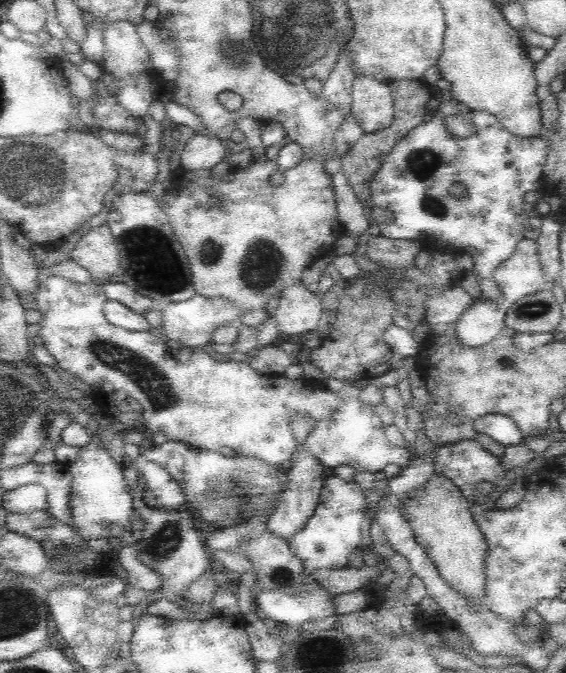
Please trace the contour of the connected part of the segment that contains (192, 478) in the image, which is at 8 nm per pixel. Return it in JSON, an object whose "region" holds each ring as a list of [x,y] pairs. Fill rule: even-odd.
{"region":[[[168,440],[154,450],[144,450],[144,458],[164,468],[182,486],[186,502],[190,502],[192,510],[198,512],[202,520],[210,522],[210,528],[216,526],[216,530],[238,526],[254,516],[268,518],[274,512],[280,494],[284,488],[288,488],[290,482],[290,472],[282,472],[280,468],[252,460],[250,456],[238,454],[228,458],[174,440]]]}

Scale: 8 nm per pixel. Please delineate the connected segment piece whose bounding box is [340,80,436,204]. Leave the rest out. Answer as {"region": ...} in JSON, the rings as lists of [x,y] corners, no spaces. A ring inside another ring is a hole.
{"region":[[[392,80],[390,82],[390,92],[392,92],[392,98],[394,98],[394,122],[392,122],[392,126],[388,126],[386,130],[380,130],[380,132],[364,134],[348,150],[348,154],[340,156],[342,158],[342,172],[348,176],[348,182],[354,188],[354,194],[364,204],[368,204],[372,200],[370,182],[374,180],[374,176],[382,168],[384,160],[388,158],[388,154],[392,152],[392,148],[396,146],[398,140],[404,140],[404,136],[408,136],[408,132],[412,132],[412,128],[420,126],[426,120],[426,110],[428,110],[426,104],[428,104],[428,100],[432,100],[436,96],[434,90],[424,80]]]}

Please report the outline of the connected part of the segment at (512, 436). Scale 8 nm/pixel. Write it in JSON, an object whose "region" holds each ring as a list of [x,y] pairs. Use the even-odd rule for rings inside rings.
{"region":[[[502,414],[482,416],[480,420],[476,420],[474,430],[476,430],[476,434],[490,436],[498,444],[504,444],[506,448],[514,446],[514,444],[524,444],[524,440],[526,440],[522,436],[522,432],[518,430],[518,426],[514,424],[514,420],[508,416],[502,416]]]}

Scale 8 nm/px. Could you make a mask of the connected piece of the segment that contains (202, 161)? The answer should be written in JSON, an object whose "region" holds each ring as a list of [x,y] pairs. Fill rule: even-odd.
{"region":[[[198,132],[190,134],[190,140],[180,146],[180,160],[184,170],[212,170],[218,162],[226,160],[230,154],[222,146],[222,140],[208,134],[202,136]]]}

